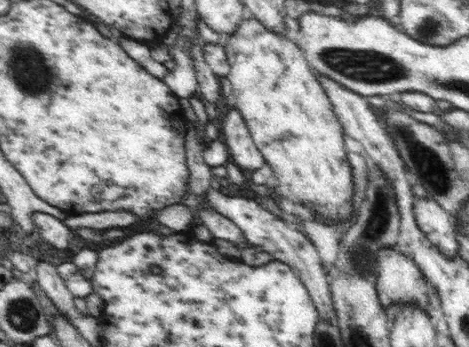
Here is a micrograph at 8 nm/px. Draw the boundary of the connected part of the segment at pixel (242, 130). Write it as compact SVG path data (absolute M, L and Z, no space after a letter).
M236 107L228 110L221 127L230 161L248 175L265 164L264 156L254 144L247 123Z

